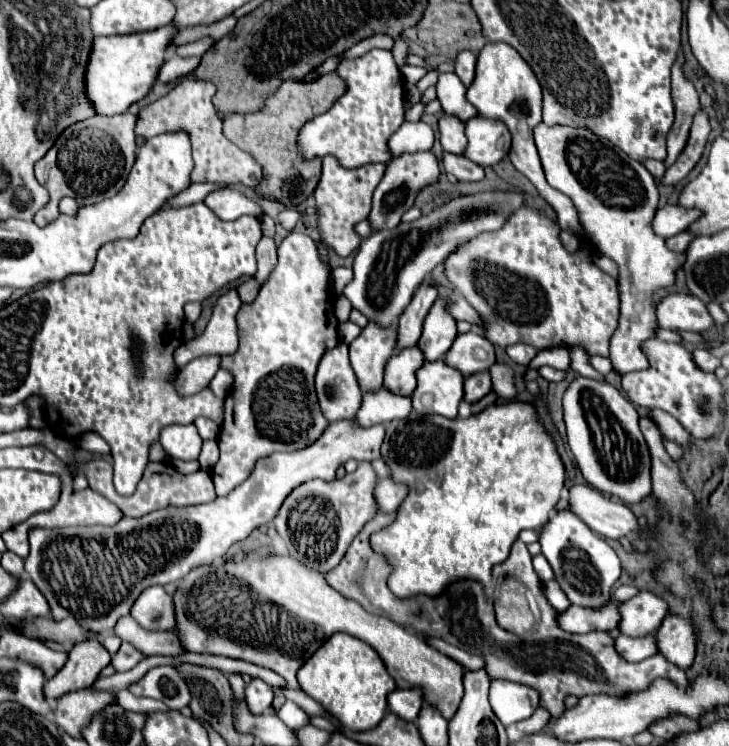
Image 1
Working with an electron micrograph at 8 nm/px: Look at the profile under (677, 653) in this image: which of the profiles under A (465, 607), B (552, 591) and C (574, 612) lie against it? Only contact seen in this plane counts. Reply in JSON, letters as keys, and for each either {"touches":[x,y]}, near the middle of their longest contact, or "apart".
{"A":{"touches":[670,661]},"B":"apart","C":"apart"}

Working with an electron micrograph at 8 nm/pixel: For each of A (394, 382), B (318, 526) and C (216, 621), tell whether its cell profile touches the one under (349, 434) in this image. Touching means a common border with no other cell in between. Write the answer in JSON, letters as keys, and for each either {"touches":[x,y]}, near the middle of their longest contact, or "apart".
{"A":"apart","B":{"touches":[296,487]},"C":{"touches":[198,565]}}

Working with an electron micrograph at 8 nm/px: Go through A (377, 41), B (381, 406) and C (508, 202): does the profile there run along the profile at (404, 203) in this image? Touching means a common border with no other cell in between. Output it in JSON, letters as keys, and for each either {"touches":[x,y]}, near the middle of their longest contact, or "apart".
{"A":"apart","B":"apart","C":{"touches":[387,228]}}

